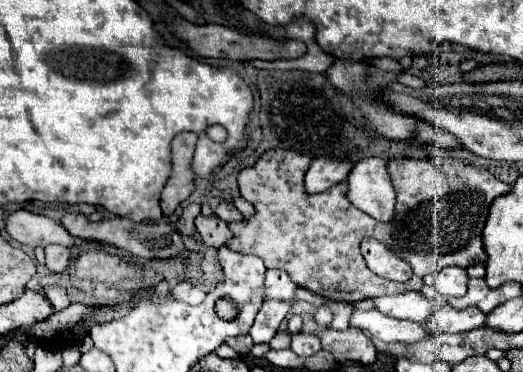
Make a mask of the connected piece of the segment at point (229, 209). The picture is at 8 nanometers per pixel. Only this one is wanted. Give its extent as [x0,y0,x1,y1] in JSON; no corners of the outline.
[215,201,243,223]

